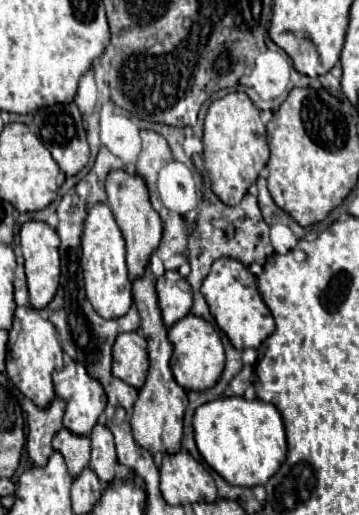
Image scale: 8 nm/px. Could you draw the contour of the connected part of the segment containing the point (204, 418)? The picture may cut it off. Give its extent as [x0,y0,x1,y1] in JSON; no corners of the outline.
[194,396,286,486]

